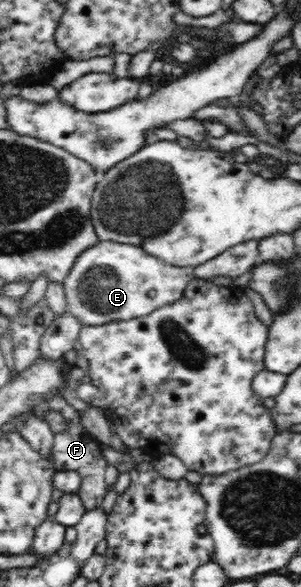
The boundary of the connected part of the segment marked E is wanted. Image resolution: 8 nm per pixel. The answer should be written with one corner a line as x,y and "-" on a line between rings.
99,241
85,250
63,280
66,310
85,326
101,326
151,314
159,306
183,298
187,284
194,279
194,267
163,264
139,246

